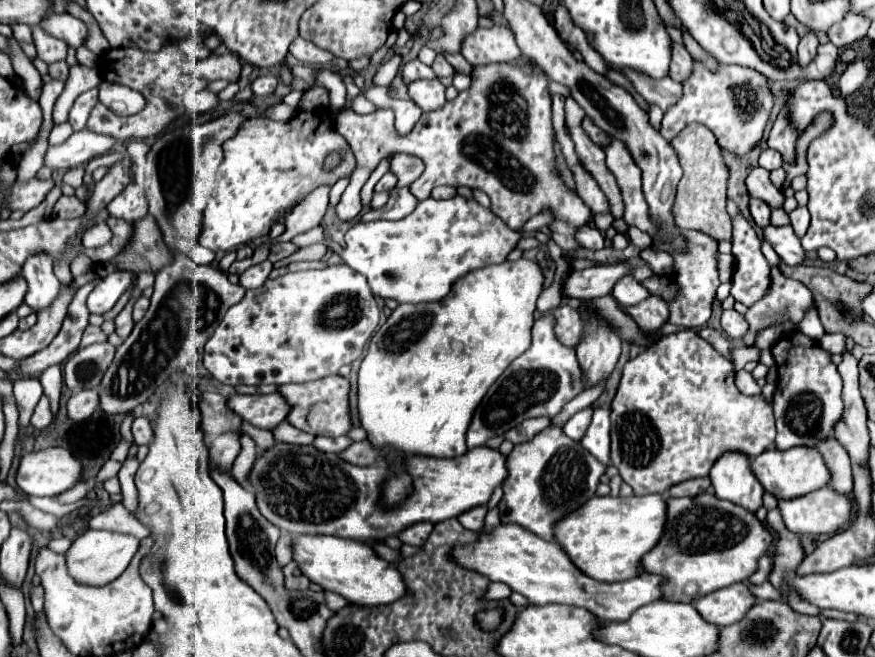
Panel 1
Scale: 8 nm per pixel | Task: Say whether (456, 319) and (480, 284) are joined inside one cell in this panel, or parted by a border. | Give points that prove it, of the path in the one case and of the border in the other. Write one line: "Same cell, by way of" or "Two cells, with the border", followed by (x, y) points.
Same cell, by way of (459, 306)

